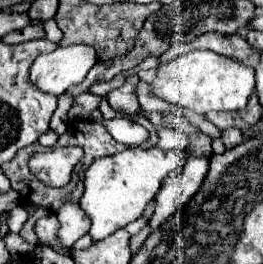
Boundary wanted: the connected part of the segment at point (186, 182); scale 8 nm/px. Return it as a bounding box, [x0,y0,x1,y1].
[151,149,209,229]

